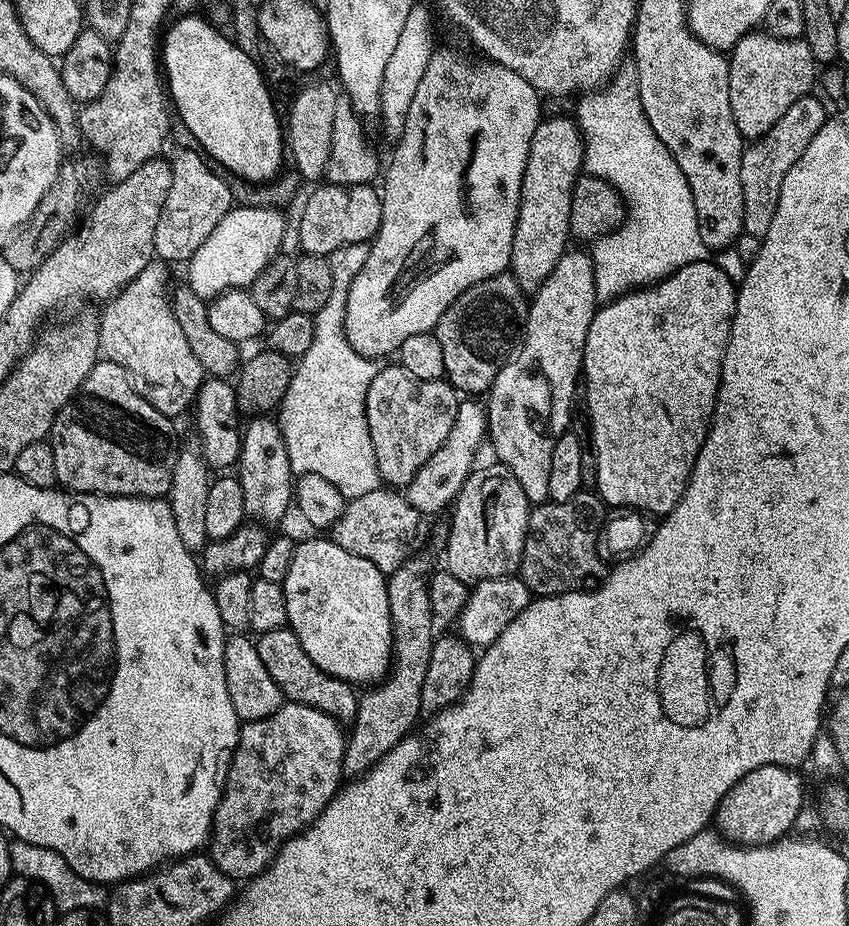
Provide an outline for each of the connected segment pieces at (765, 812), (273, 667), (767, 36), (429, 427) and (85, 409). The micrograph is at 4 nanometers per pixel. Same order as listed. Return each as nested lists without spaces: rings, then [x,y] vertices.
[[[767,764],[758,770],[750,770],[750,774],[743,776],[722,798],[715,823],[720,823],[719,827],[729,837],[740,842],[770,844],[787,837],[804,804],[804,780],[796,772],[799,771],[795,767],[782,764]]]
[[[285,626],[261,632],[255,641],[255,646],[258,658],[262,658],[262,666],[266,666],[266,670],[270,670],[270,678],[278,682],[285,701],[329,712],[342,722],[355,721],[358,696],[357,693],[352,693],[353,685],[347,680],[340,679],[339,676],[331,676],[318,666],[314,666],[306,650],[302,650],[302,642],[298,642],[291,628]]]
[[[753,30],[747,32],[730,50],[728,56],[728,73],[730,74],[730,110],[734,114],[734,122],[745,141],[751,142],[764,136],[804,96],[813,91],[812,83],[816,80],[818,65],[814,54],[810,54],[810,46],[803,38],[793,38],[773,34],[771,31]]]
[[[384,366],[368,384],[368,393],[364,398],[364,418],[372,443],[376,470],[381,481],[393,489],[404,490],[411,484],[414,474],[418,474],[418,470],[422,470],[422,466],[427,460],[451,436],[452,426],[458,419],[458,393],[447,379],[419,380],[404,368]]]
[[[101,359],[86,374],[76,395],[54,418],[50,443],[54,456],[55,483],[69,492],[91,492],[98,496],[167,497],[176,465],[176,428],[146,398],[136,393],[126,369],[112,360]]]

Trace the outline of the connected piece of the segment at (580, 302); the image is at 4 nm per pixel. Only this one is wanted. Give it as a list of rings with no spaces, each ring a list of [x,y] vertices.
[[[565,251],[560,257],[560,261],[554,266],[554,270],[546,278],[546,282],[542,282],[542,286],[537,288],[531,297],[528,305],[528,318],[524,322],[524,333],[519,341],[518,347],[515,349],[514,355],[504,363],[502,370],[498,374],[498,378],[494,378],[491,388],[486,393],[486,423],[488,425],[487,439],[492,440],[492,448],[496,451],[495,459],[504,467],[510,470],[510,474],[514,474],[514,478],[518,478],[518,486],[522,486],[522,490],[526,494],[529,505],[545,503],[548,500],[548,491],[550,490],[550,454],[554,454],[554,442],[558,442],[558,438],[569,431],[570,424],[568,419],[572,416],[572,399],[576,396],[576,388],[578,392],[578,381],[582,376],[582,365],[584,363],[584,347],[586,346],[586,334],[590,330],[590,322],[594,318],[598,307],[598,297],[596,294],[596,263],[588,252],[572,252]]]

